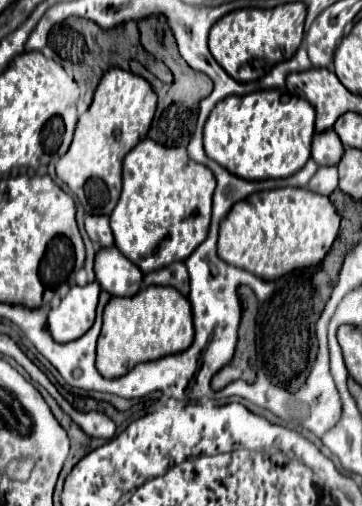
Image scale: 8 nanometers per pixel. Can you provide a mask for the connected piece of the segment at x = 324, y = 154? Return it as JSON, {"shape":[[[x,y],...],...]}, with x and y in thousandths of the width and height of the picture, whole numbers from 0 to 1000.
{"shape":[[[923,257],[878,261],[862,277],[862,312],[878,328],[928,328],[950,304],[950,289]]]}

